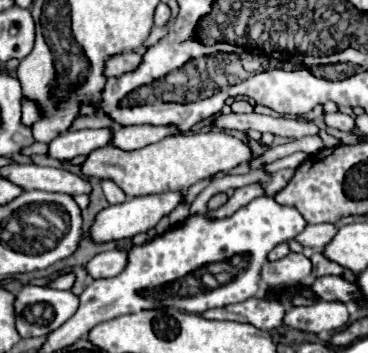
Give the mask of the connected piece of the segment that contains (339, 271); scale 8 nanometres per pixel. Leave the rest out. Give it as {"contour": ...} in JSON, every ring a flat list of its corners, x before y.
{"contour":[[314,252,310,260,312,260,312,274,314,274,316,278,330,276,330,274,332,274,332,276,342,276,342,274,344,274,344,268,342,268,340,264,326,260,320,252]]}

